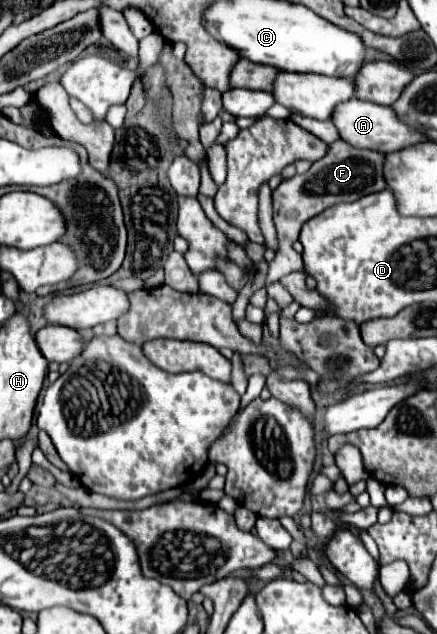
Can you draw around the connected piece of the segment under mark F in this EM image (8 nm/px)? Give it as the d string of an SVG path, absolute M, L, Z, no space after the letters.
M342 139L330 143L326 155L304 173L304 175L294 175L290 179L284 179L274 191L272 191L272 207L274 207L274 227L278 235L278 251L272 263L268 263L268 277L266 285L280 281L290 271L302 269L302 257L292 249L292 243L298 239L300 227L314 215L322 213L324 209L336 205L336 203L346 203L346 201L356 201L364 195L378 193L386 189L384 175L382 175L382 153L376 151L366 151L366 149L356 149L350 147L348 143L342 143Z

